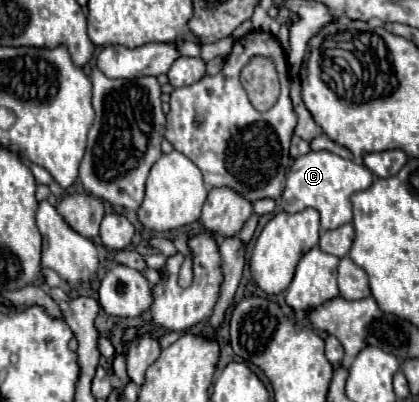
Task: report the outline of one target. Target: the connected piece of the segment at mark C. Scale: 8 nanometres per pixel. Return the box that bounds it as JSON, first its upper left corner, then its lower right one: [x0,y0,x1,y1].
[282,150,374,230]

